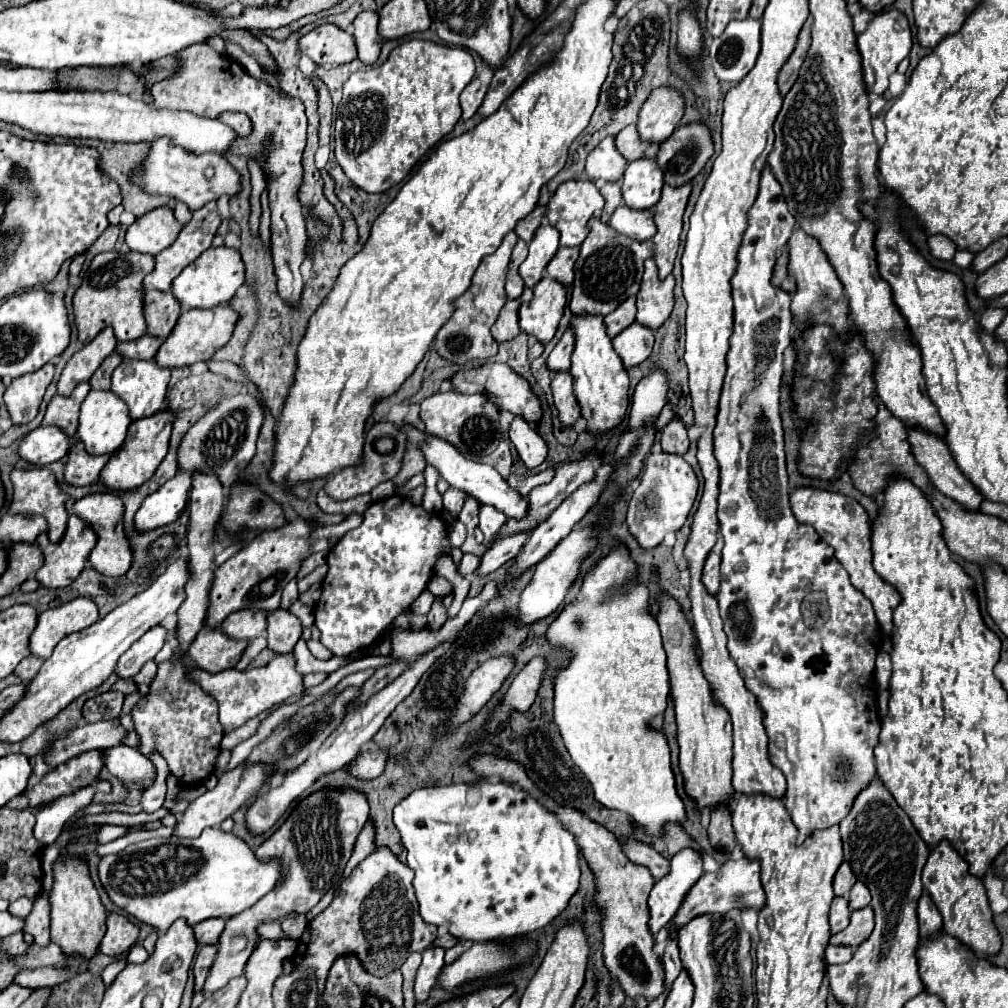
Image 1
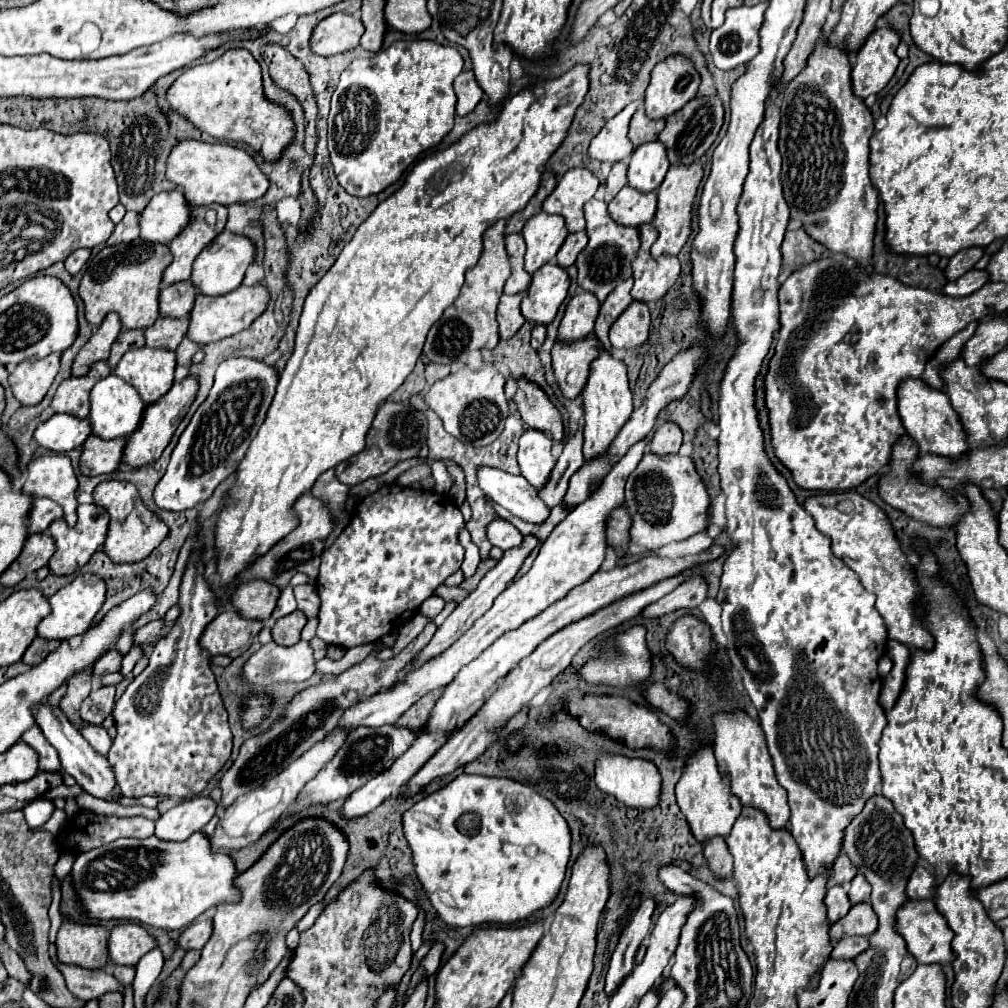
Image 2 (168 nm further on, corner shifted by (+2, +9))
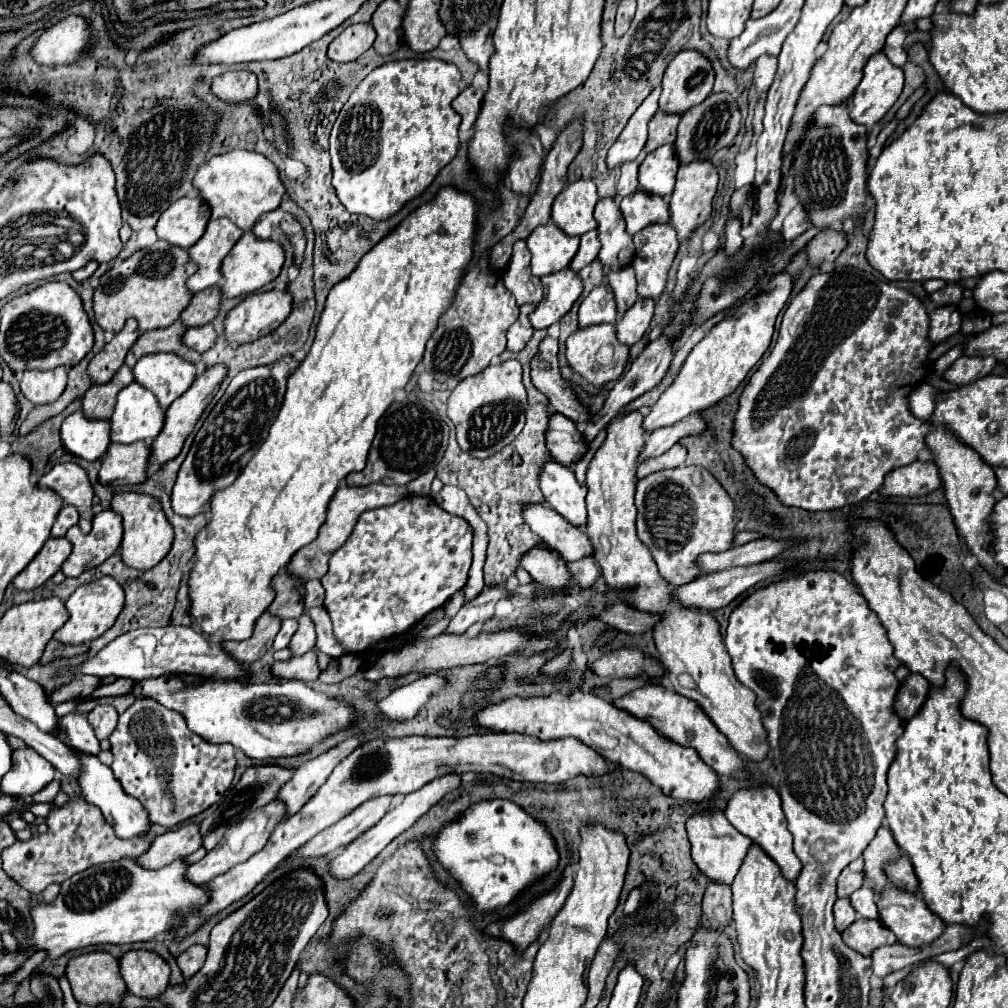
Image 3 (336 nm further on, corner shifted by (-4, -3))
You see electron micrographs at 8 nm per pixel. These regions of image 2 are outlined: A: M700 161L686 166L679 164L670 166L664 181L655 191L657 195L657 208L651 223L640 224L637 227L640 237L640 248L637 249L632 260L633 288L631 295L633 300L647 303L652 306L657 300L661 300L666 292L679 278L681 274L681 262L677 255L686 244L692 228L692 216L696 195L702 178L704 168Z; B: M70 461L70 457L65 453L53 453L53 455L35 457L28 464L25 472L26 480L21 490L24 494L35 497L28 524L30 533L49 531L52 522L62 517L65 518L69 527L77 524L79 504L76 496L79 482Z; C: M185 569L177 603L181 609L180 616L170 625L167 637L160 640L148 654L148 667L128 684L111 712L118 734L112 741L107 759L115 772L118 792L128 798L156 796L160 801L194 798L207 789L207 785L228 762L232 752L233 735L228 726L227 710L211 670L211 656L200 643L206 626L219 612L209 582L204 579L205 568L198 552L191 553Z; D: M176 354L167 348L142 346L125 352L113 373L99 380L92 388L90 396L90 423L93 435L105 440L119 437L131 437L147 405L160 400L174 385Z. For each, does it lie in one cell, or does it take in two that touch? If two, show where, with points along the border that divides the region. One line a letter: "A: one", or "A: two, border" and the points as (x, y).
A: two, border (651, 222), (658, 234), (651, 244), (650, 253), (653, 256), (664, 253), (676, 255)
B: two, border (35, 497), (45, 496), (53, 499), (62, 508), (63, 516)
C: one
D: two, border (112, 373), (127, 381), (137, 391), (146, 405)

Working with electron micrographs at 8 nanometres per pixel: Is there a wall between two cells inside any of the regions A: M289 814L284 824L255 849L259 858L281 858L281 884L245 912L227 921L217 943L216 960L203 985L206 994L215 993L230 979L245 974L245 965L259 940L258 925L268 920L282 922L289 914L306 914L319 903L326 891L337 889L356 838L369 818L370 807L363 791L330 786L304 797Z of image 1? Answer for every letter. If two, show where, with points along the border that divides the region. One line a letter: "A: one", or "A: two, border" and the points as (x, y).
A: one

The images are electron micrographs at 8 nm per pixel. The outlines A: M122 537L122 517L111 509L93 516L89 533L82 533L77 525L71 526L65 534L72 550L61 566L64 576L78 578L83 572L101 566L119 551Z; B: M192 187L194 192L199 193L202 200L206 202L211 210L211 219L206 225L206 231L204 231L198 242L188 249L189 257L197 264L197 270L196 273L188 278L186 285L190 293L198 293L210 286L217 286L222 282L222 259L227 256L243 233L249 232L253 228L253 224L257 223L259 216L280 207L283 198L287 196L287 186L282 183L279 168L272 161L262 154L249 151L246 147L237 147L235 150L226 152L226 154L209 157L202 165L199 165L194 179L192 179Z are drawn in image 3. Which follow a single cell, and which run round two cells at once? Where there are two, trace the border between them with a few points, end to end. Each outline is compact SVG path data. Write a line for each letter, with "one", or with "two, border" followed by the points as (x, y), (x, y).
A: one
B: two, border (211, 219), (228, 217), (243, 232)

